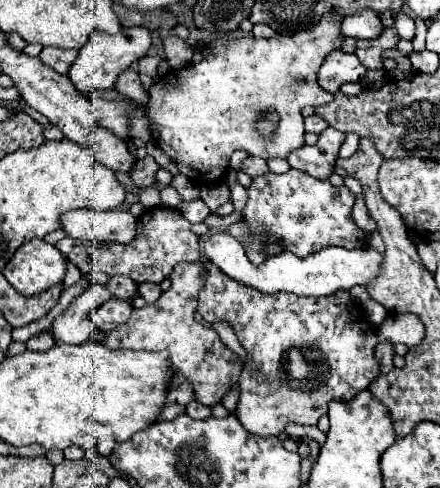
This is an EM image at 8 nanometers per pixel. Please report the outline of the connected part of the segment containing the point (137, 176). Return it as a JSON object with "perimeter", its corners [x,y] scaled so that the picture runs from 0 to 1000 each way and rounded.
{"perimeter":[[[330,320],[325,328],[311,328],[302,348],[298,348],[298,369],[307,381],[316,385],[334,385],[334,381],[348,381],[352,373],[352,352],[361,348],[357,332],[343,324],[343,320]]]}

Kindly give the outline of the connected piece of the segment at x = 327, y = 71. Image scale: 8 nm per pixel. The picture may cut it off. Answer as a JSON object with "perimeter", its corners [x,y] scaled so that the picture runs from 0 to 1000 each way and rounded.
{"perimeter":[[[757,102],[730,131],[720,164],[734,184],[761,193],[780,168],[816,168],[830,148],[834,139],[816,127],[807,111]]]}

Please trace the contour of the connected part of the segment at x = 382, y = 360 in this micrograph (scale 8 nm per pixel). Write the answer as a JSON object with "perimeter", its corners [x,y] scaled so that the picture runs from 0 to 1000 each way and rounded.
{"perimeter":[[[884,701],[857,705],[857,713],[852,713],[852,734],[857,734],[870,766],[880,766],[884,758],[893,758],[893,705],[884,705]]]}

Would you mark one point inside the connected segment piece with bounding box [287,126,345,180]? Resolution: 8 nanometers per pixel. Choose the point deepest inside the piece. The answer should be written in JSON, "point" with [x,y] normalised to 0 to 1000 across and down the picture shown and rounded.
{"point":[720,328]}

